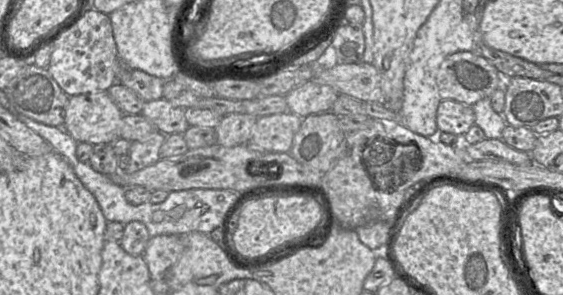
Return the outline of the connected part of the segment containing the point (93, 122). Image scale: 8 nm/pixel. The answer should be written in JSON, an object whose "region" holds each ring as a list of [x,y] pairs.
{"region":[[[107,91],[69,97],[63,129],[78,143],[110,143],[120,138],[123,113]]]}

